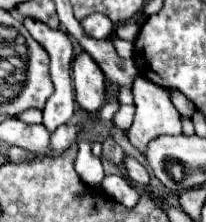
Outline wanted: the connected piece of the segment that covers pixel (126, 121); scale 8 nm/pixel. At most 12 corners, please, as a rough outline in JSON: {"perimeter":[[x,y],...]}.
{"perimeter":[[120,106],[114,124],[128,132],[134,118],[134,106]]}

